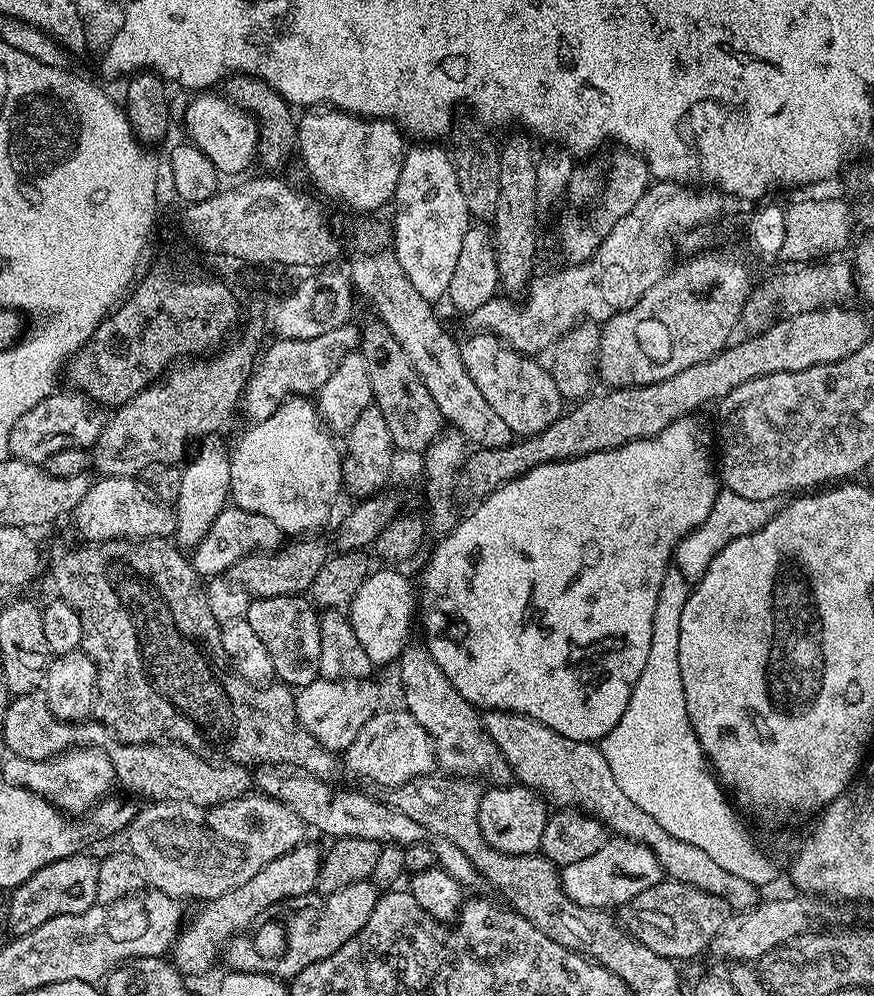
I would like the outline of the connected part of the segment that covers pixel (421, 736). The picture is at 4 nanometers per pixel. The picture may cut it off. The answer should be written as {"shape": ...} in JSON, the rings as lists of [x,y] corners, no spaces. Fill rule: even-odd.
{"shape":[[[378,710],[358,730],[358,738],[343,753],[342,764],[349,768],[356,776],[361,776],[364,780],[373,780],[376,784],[381,784],[384,790],[391,790],[410,782],[419,776],[433,775],[437,767],[436,751],[432,748],[432,739],[414,722],[414,718],[407,710],[400,712],[384,712]]]}

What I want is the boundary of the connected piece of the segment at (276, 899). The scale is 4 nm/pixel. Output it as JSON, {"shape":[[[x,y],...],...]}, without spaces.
{"shape":[[[301,842],[298,846],[286,850],[286,854],[274,858],[274,862],[266,862],[266,866],[262,866],[262,870],[258,870],[258,874],[254,874],[250,882],[242,882],[242,886],[226,890],[226,894],[207,901],[201,907],[204,909],[181,927],[176,943],[170,949],[170,959],[176,965],[176,969],[188,978],[210,971],[212,963],[218,960],[228,941],[247,933],[254,922],[272,911],[275,904],[299,896],[313,895],[318,882],[322,848],[308,843]]]}

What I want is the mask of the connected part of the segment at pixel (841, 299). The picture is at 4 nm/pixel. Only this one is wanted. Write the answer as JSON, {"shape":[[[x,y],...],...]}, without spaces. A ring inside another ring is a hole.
{"shape":[[[828,258],[825,264],[818,264],[822,262],[804,262],[799,266],[789,267],[787,270],[780,270],[777,276],[769,278],[765,284],[757,283],[744,307],[744,314],[742,317],[743,327],[748,327],[749,333],[755,334],[764,332],[771,324],[775,324],[777,320],[785,316],[797,316],[803,312],[813,312],[819,308],[830,308],[833,306],[843,305],[851,296],[854,296],[854,268],[851,263],[848,264],[844,258]]]}

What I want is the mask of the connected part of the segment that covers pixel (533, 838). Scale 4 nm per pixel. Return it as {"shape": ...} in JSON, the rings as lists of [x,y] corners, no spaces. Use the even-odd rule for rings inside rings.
{"shape":[[[519,782],[488,786],[480,794],[478,826],[482,830],[482,838],[486,838],[486,842],[502,854],[530,856],[539,853],[542,830],[546,830],[549,815],[550,808],[545,797],[535,788],[526,788]]]}

